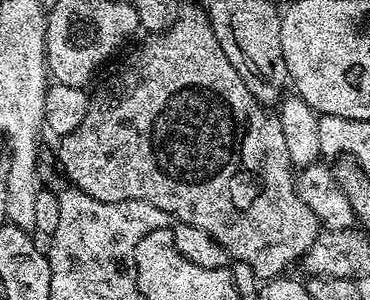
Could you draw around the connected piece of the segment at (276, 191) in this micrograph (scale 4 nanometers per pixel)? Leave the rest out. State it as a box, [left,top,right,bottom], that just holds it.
[59,19,322,279]

